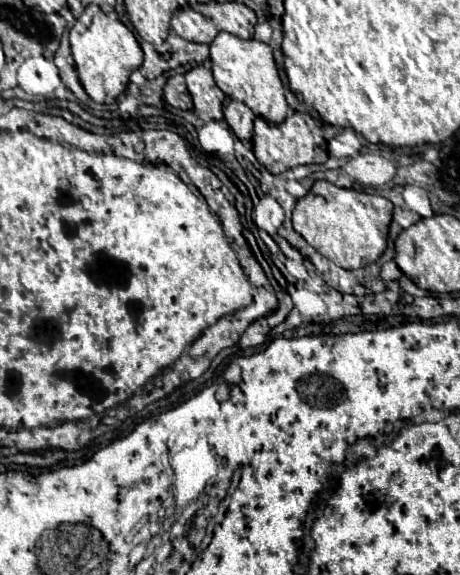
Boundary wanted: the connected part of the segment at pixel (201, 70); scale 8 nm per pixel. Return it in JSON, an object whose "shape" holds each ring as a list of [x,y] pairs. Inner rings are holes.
{"shape":[[[210,60],[186,73],[186,87],[194,101],[194,113],[202,121],[222,119],[222,105],[226,101],[226,95],[214,83]]]}

